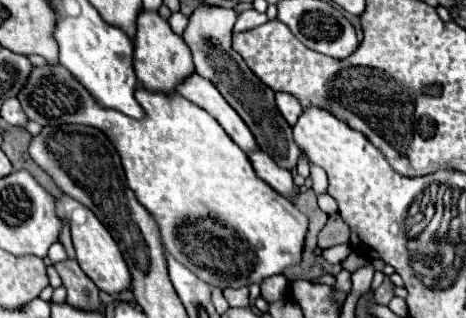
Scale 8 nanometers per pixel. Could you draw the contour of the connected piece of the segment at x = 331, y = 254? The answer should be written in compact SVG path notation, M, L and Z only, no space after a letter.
M340 244L325 249L322 252L322 256L329 264L339 264L342 263L351 252L352 249L349 244Z

